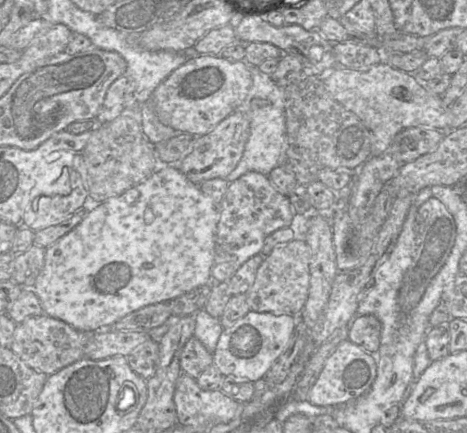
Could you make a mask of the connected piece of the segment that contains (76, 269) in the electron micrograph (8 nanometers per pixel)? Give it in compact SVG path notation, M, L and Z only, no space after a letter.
M168 167L157 173L153 173L123 194L109 198L99 204L69 233L45 248L45 263L33 288L39 297L44 314L58 318L77 330L101 331L111 329L113 323L145 306L163 301L171 301L193 289L211 283L215 235L220 217L221 203L215 202L210 196L204 194L199 185L191 182L178 168Z

